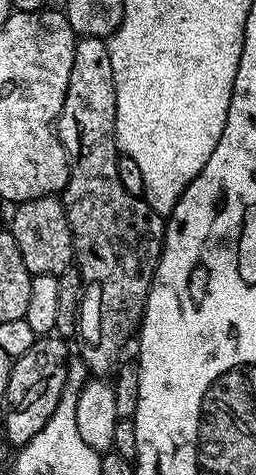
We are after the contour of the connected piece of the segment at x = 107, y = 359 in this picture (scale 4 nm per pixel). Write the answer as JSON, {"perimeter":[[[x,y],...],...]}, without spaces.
{"perimeter":[[[80,37],[75,43],[75,55],[73,56],[73,72],[69,72],[69,88],[65,96],[65,104],[63,105],[66,117],[71,117],[71,130],[75,133],[76,138],[79,140],[79,159],[74,159],[71,175],[67,181],[67,187],[61,191],[61,201],[63,206],[67,209],[67,219],[71,225],[71,237],[75,239],[75,257],[73,259],[74,265],[79,267],[79,271],[83,273],[83,303],[79,309],[79,325],[77,327],[78,333],[83,333],[83,338],[87,341],[87,351],[84,352],[83,358],[87,361],[87,366],[92,370],[92,375],[107,376],[112,373],[120,365],[119,356],[119,341],[129,341],[131,336],[127,332],[121,330],[106,330],[105,327],[111,322],[111,305],[124,294],[125,297],[131,298],[131,306],[135,312],[142,311],[143,307],[147,304],[147,293],[151,287],[151,281],[155,275],[155,269],[159,263],[159,251],[163,240],[163,231],[165,229],[164,219],[157,212],[153,212],[153,208],[149,203],[143,201],[142,197],[138,194],[130,194],[125,188],[125,184],[121,184],[121,176],[119,175],[119,159],[121,157],[120,151],[115,144],[115,121],[117,120],[117,92],[113,84],[113,60],[109,60],[109,48],[107,42],[102,38],[85,38]]]}

